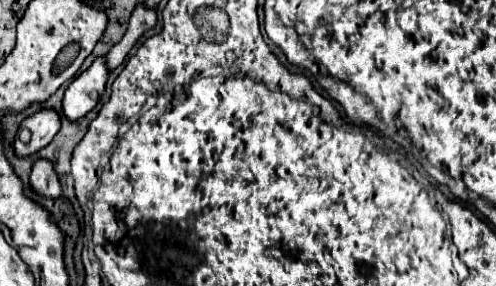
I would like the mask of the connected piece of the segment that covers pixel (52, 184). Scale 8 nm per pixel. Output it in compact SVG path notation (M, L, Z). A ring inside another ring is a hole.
M38 158L34 162L32 174L30 174L30 186L38 194L42 194L42 196L58 198L62 194L62 186L60 186L60 180L58 180L58 172L56 172L52 160Z

